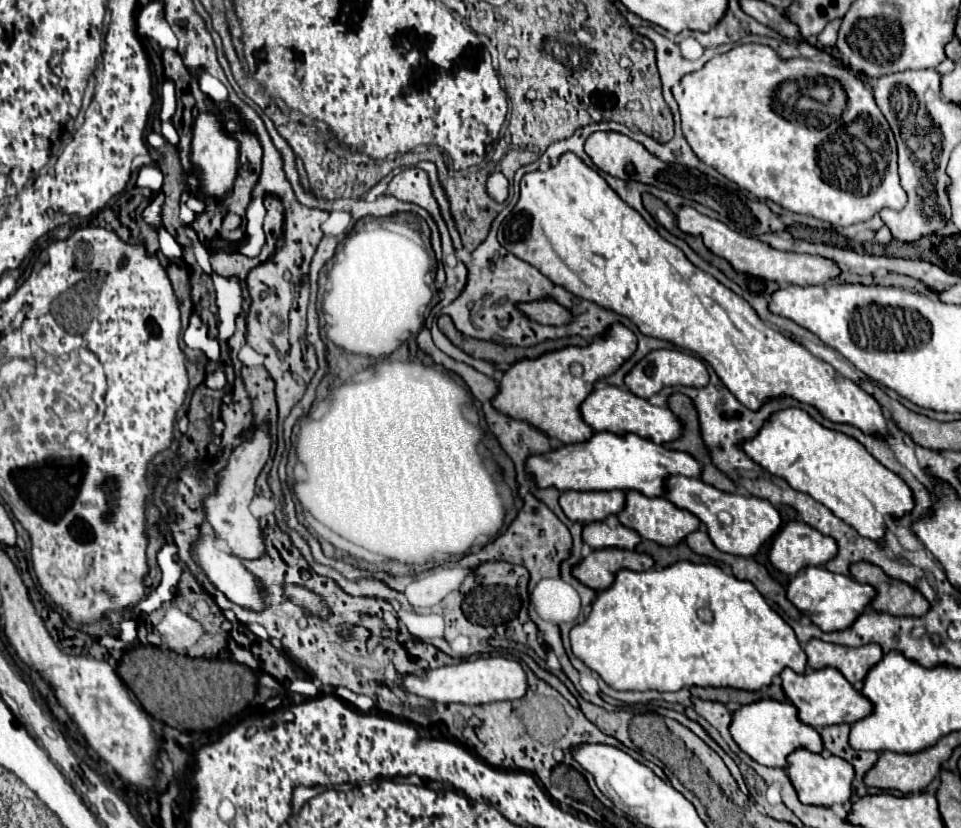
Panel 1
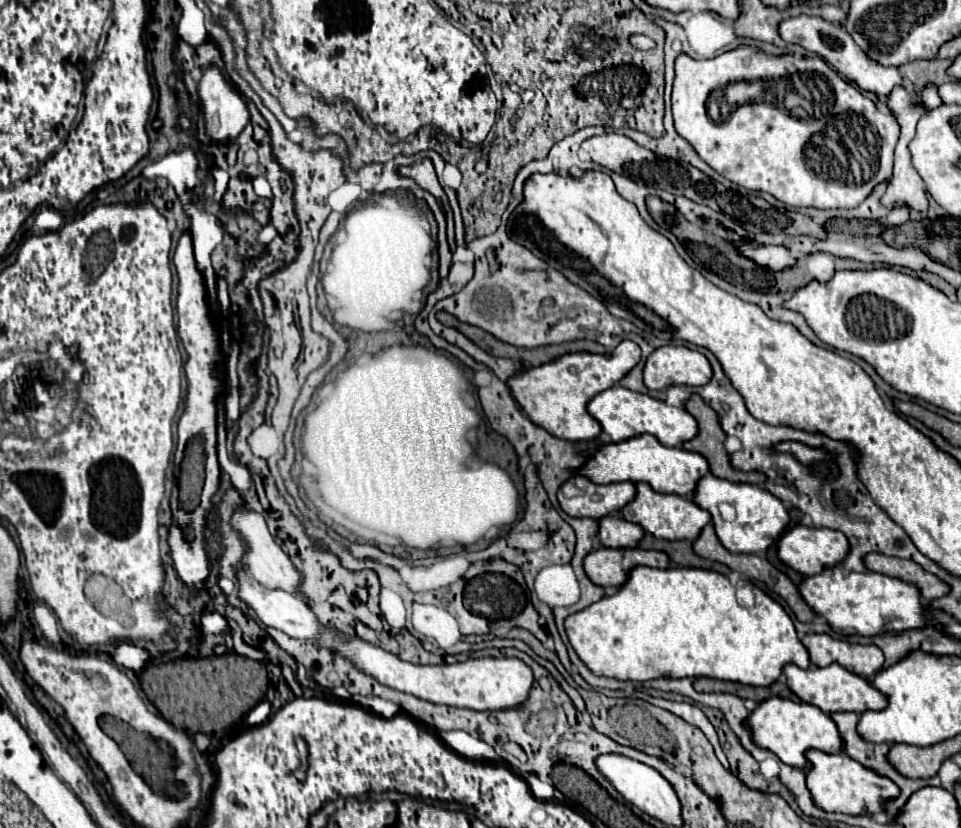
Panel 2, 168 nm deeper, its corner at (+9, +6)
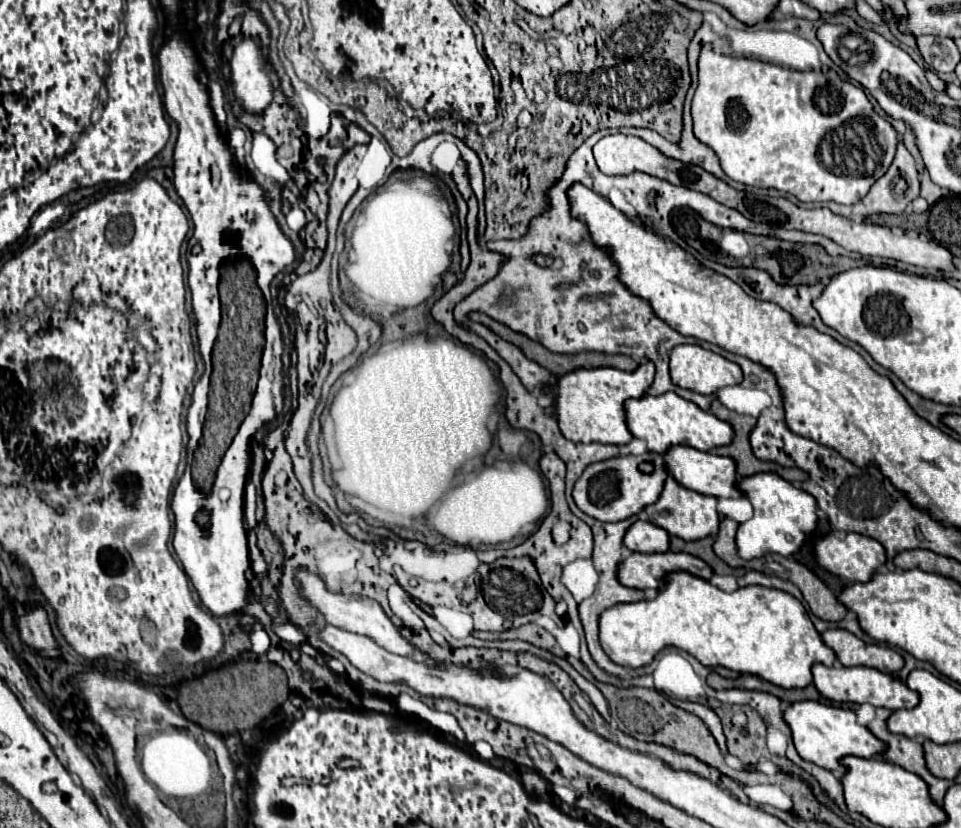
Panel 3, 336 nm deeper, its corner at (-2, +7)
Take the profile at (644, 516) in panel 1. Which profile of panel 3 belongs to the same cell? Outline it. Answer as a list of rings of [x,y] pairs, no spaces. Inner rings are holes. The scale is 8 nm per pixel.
[[[667,477],[665,487],[659,495],[659,499],[651,505],[645,507],[645,513],[649,517],[651,523],[659,525],[661,529],[665,529],[669,535],[681,537],[685,541],[697,541],[703,537],[713,537],[719,531],[719,515],[717,515],[717,499],[715,497],[707,497],[695,491],[689,491],[685,487],[681,487],[673,477]]]

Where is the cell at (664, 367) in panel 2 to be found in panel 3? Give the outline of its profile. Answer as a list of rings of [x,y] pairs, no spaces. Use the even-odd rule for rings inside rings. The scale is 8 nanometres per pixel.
[[[677,345],[671,355],[669,355],[669,371],[671,371],[671,381],[677,387],[691,389],[701,395],[713,395],[721,387],[727,385],[739,385],[741,383],[741,369],[739,365],[727,361],[725,357],[703,349],[701,345]]]

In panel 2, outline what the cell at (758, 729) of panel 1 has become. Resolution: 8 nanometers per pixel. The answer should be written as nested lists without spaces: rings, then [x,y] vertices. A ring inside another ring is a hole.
[[[770,698],[762,702],[748,718],[746,722],[752,728],[756,744],[762,748],[772,750],[784,764],[794,768],[808,768],[806,752],[816,748],[828,754],[836,754],[844,748],[844,738],[840,738],[840,732],[836,730],[836,722],[832,722],[832,716],[822,712],[818,706],[806,704],[806,702],[794,702],[786,698]]]

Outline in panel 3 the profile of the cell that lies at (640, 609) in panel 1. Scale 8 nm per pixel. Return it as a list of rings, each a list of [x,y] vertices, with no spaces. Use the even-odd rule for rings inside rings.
[[[687,571],[667,573],[665,583],[663,587],[659,587],[655,599],[617,603],[605,609],[599,615],[599,643],[607,657],[621,667],[645,667],[665,647],[677,647],[693,655],[705,667],[725,667],[743,675],[757,675],[773,685],[787,689],[809,685],[813,663],[823,663],[827,667],[835,663],[835,653],[821,641],[805,607],[793,595],[761,585],[747,585],[727,593],[711,585],[707,579],[701,579]]]

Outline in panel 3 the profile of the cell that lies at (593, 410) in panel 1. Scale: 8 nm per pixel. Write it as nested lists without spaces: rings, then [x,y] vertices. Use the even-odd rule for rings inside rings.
[[[669,391],[663,395],[643,395],[639,399],[627,399],[623,403],[625,419],[631,435],[635,439],[643,439],[647,443],[649,451],[663,453],[671,445],[687,445],[699,451],[711,451],[719,445],[731,443],[731,425],[725,421],[719,421],[713,413],[699,409],[695,403],[679,397],[677,393]]]

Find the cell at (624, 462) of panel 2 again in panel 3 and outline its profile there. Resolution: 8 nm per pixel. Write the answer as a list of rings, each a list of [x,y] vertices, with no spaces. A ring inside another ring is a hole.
[[[673,445],[663,453],[663,461],[665,461],[665,469],[669,471],[669,475],[675,477],[675,481],[685,489],[697,491],[701,495],[711,495],[717,499],[741,497],[741,493],[735,489],[735,483],[737,483],[735,461],[731,461],[729,457],[697,451],[687,445]]]

